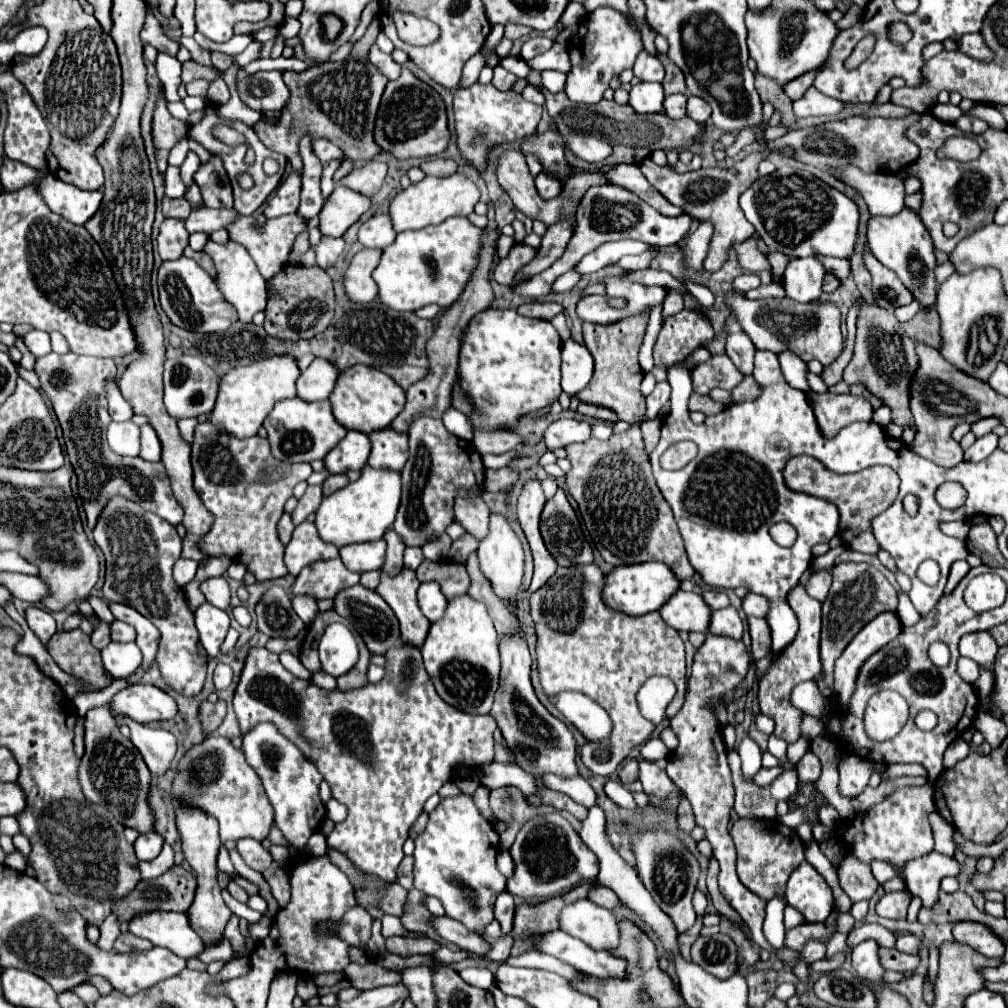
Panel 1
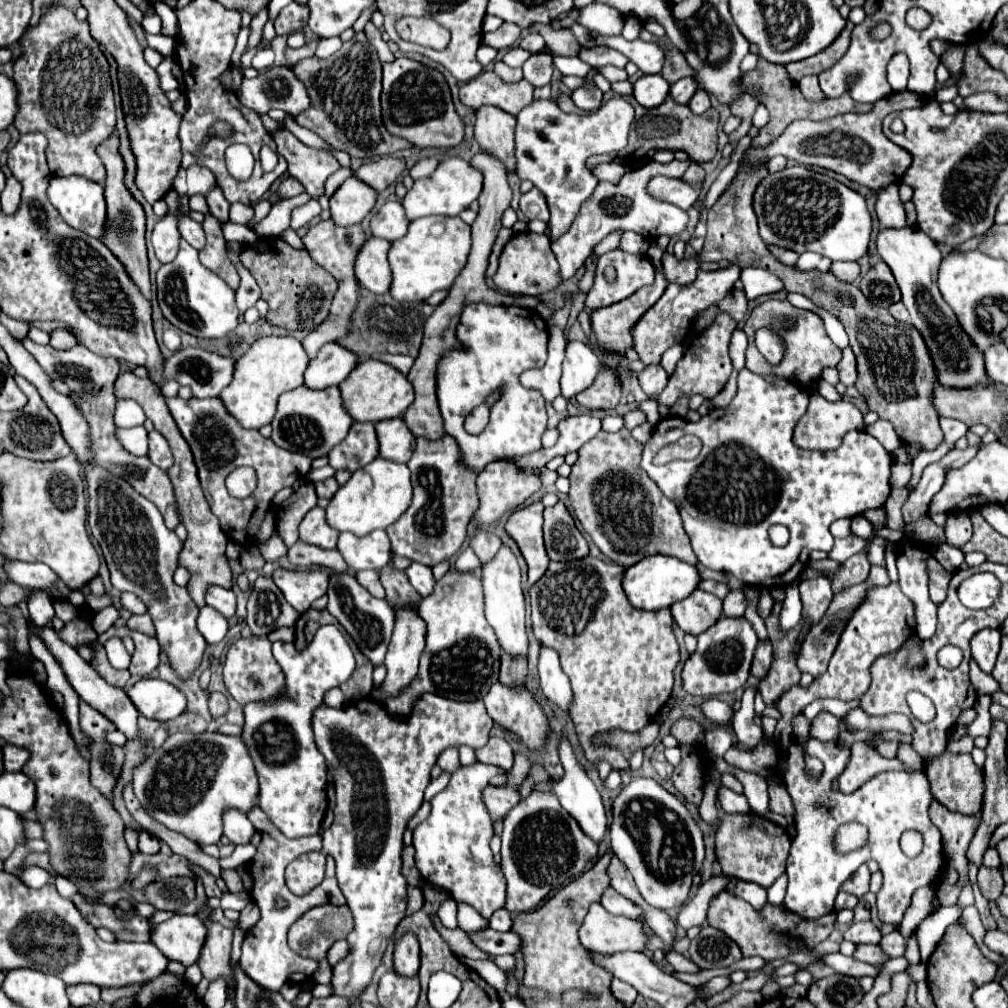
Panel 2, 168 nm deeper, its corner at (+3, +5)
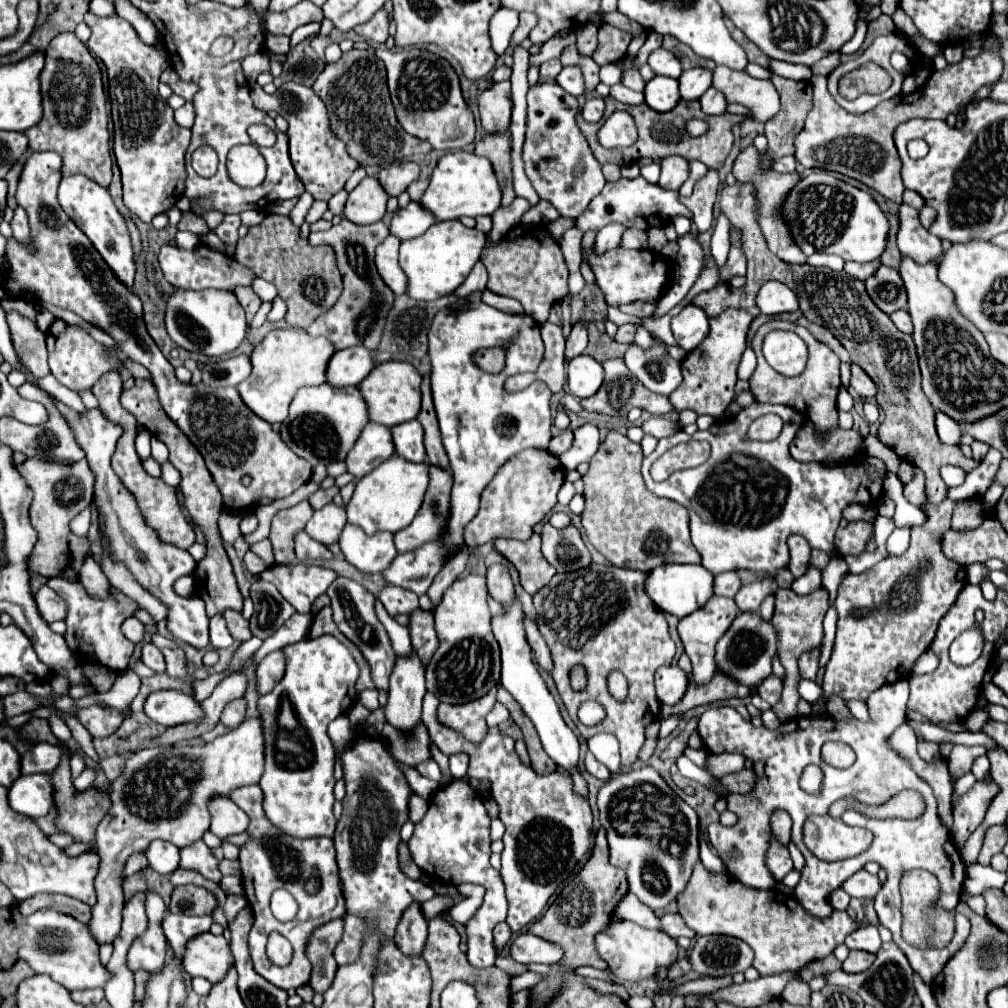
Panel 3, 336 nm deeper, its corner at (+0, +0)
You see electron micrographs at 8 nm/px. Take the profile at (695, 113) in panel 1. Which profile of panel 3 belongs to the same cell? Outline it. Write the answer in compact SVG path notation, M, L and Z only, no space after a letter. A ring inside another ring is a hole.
M710 87L710 89L700 97L700 103L702 103L702 111L704 111L706 115L724 115L724 113L726 113L726 107L728 107L726 97L724 97L718 89L714 89L714 87Z

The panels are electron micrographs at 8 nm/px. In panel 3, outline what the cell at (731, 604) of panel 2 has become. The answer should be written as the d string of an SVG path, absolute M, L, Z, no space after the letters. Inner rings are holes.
M762 577L750 585L742 585L734 601L740 611L758 611L764 597L774 595L776 589L778 589L778 583L774 581L774 577Z

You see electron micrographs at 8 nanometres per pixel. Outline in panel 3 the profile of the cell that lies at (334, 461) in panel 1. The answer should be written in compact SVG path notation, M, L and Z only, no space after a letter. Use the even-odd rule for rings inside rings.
M370 421L346 457L348 473L362 479L366 473L370 473L374 467L378 467L392 455L394 441L390 429L386 425Z

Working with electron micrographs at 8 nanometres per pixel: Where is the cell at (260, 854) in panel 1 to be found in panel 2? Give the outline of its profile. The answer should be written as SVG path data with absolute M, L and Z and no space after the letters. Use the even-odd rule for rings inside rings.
M227 810L225 816L223 816L223 822L225 822L225 828L223 828L223 834L231 840L231 844L249 844L253 834L257 832L253 828L253 824L249 822L249 818L237 810Z

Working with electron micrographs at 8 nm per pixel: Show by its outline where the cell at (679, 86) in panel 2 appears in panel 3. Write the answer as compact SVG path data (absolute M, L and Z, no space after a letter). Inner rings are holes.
M694 67L688 69L680 75L680 95L686 101L698 99L700 95L704 95L704 91L712 85L712 71L704 69L704 67Z

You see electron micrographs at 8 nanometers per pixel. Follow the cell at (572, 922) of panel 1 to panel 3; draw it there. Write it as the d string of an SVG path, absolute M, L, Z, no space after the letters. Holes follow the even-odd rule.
M632 921L610 923L602 933L596 935L596 949L608 963L614 977L628 983L638 983L640 979L654 977L660 967L670 969L678 959L678 945L672 937L660 931L648 931Z

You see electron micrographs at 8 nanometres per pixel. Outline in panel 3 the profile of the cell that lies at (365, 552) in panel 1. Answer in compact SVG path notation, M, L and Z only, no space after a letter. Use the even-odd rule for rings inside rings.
M346 525L338 543L346 561L364 573L382 573L396 557L392 533L374 533L368 537L360 527Z

